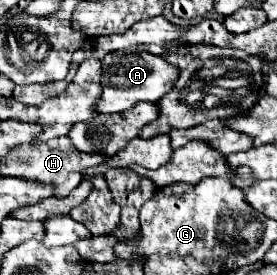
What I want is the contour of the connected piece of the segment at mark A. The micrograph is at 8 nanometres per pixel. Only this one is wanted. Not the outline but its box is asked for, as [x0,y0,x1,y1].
[95,54,179,112]

